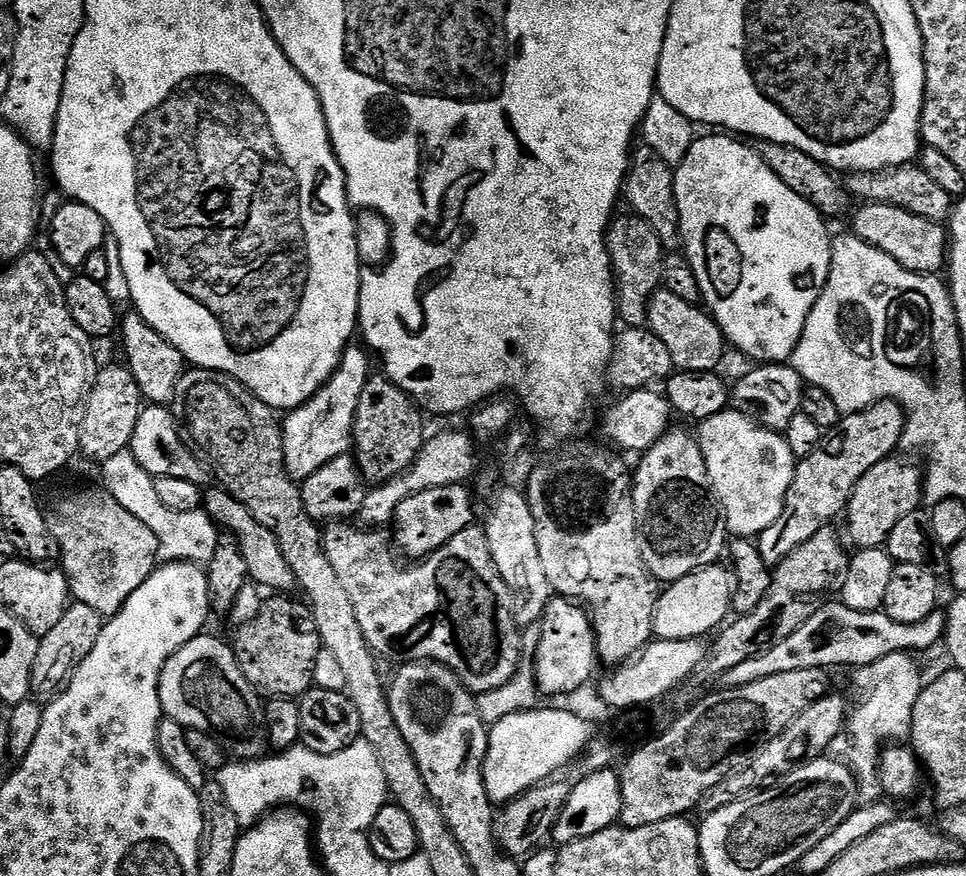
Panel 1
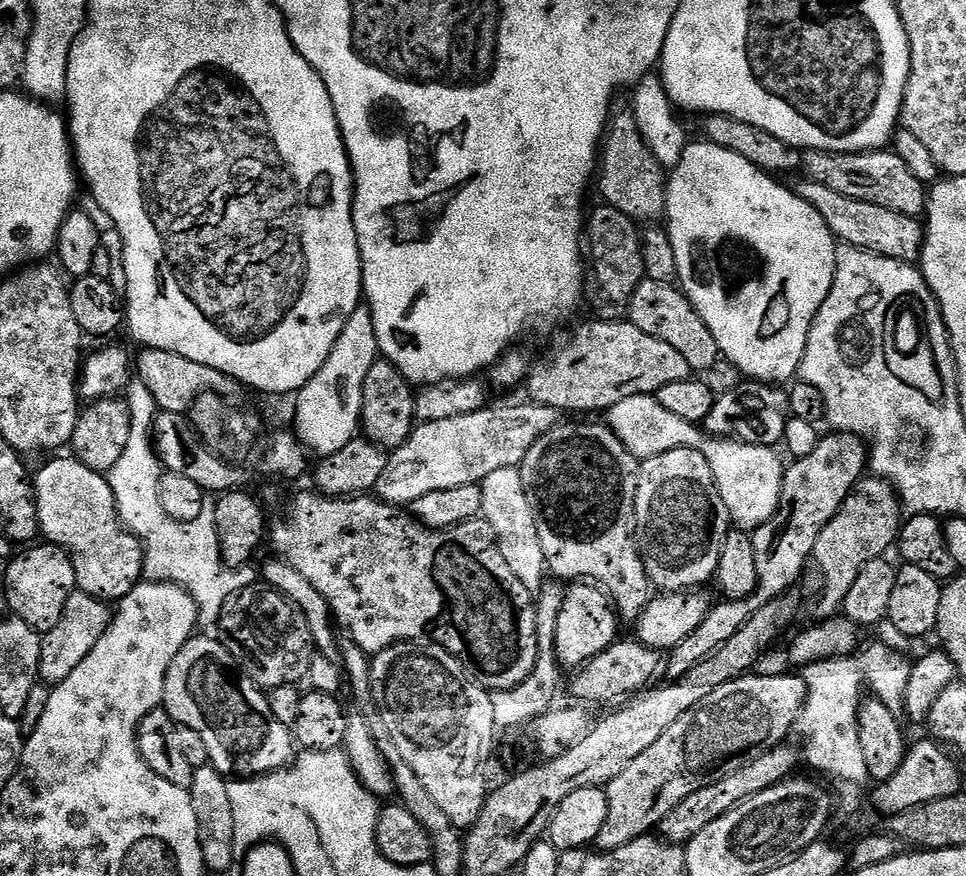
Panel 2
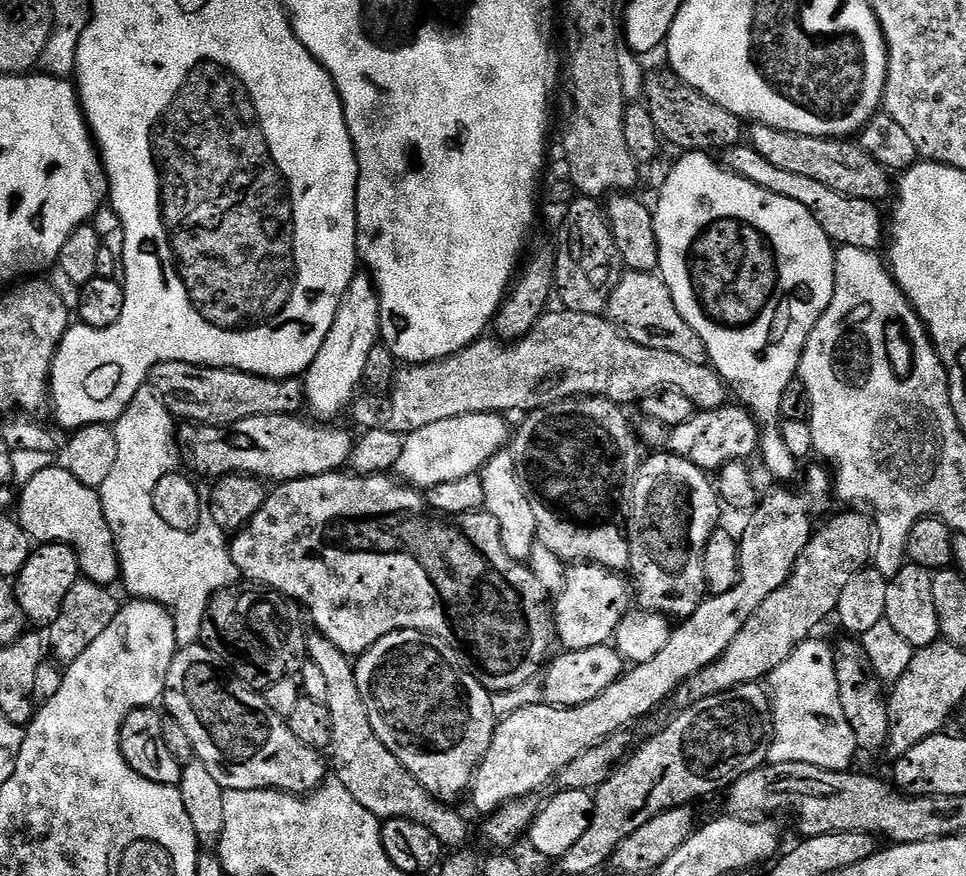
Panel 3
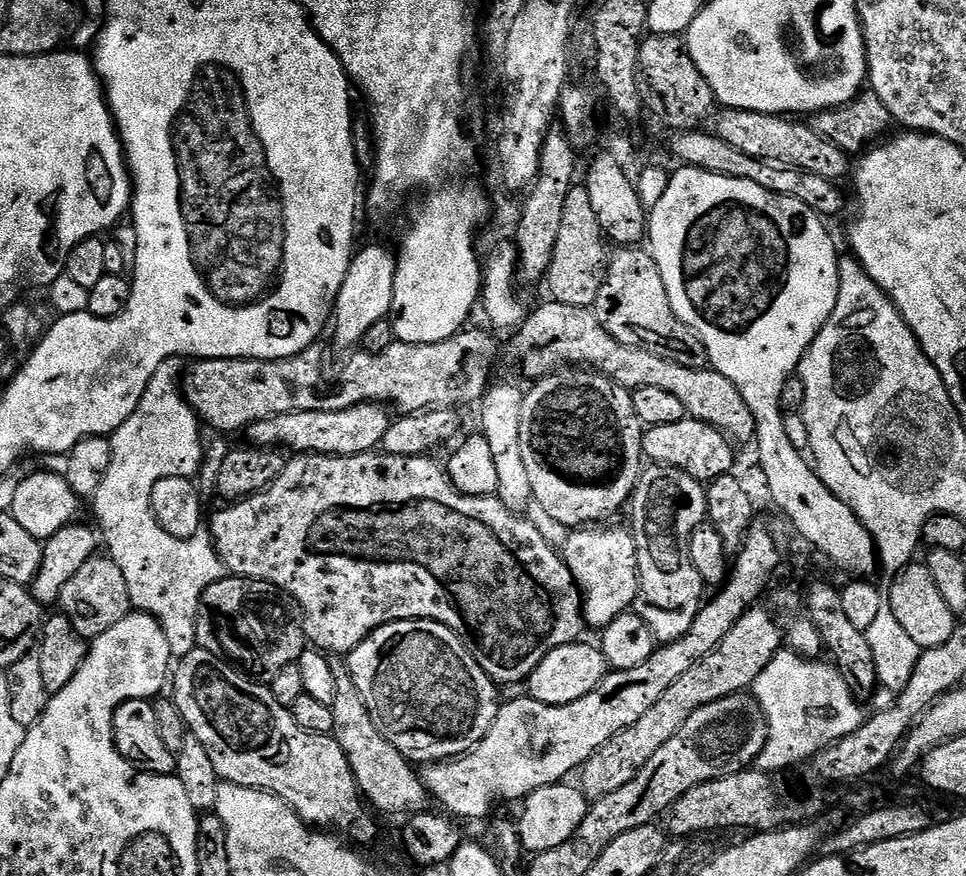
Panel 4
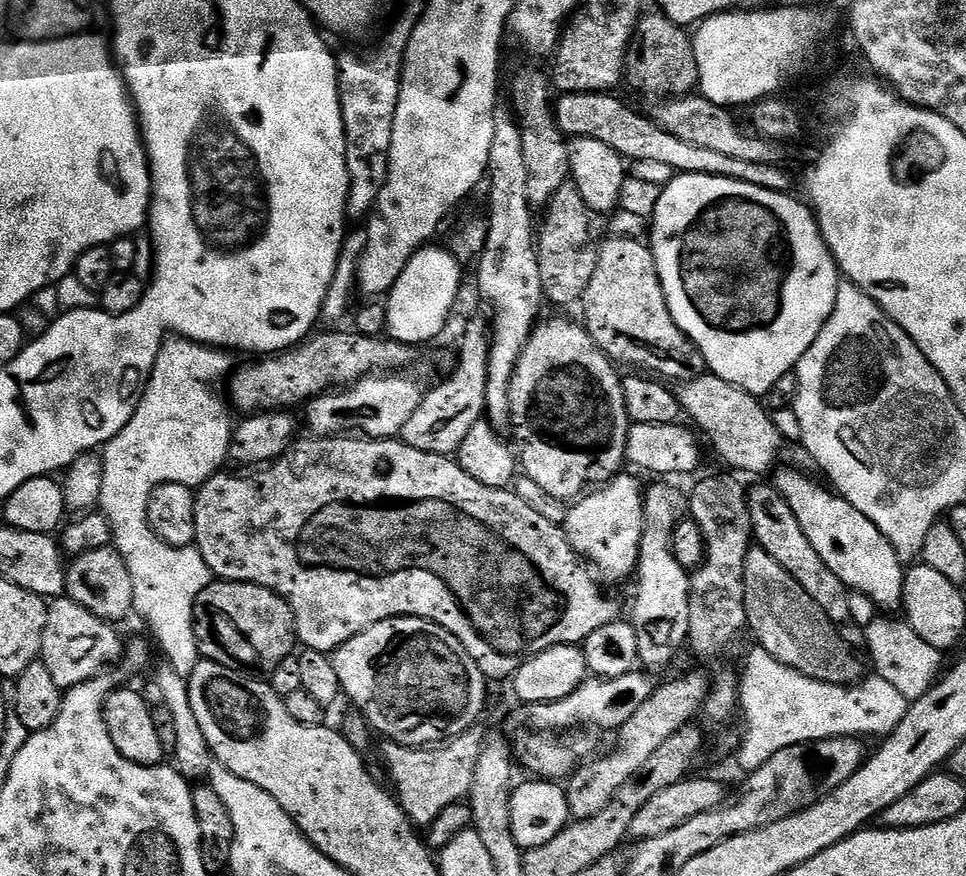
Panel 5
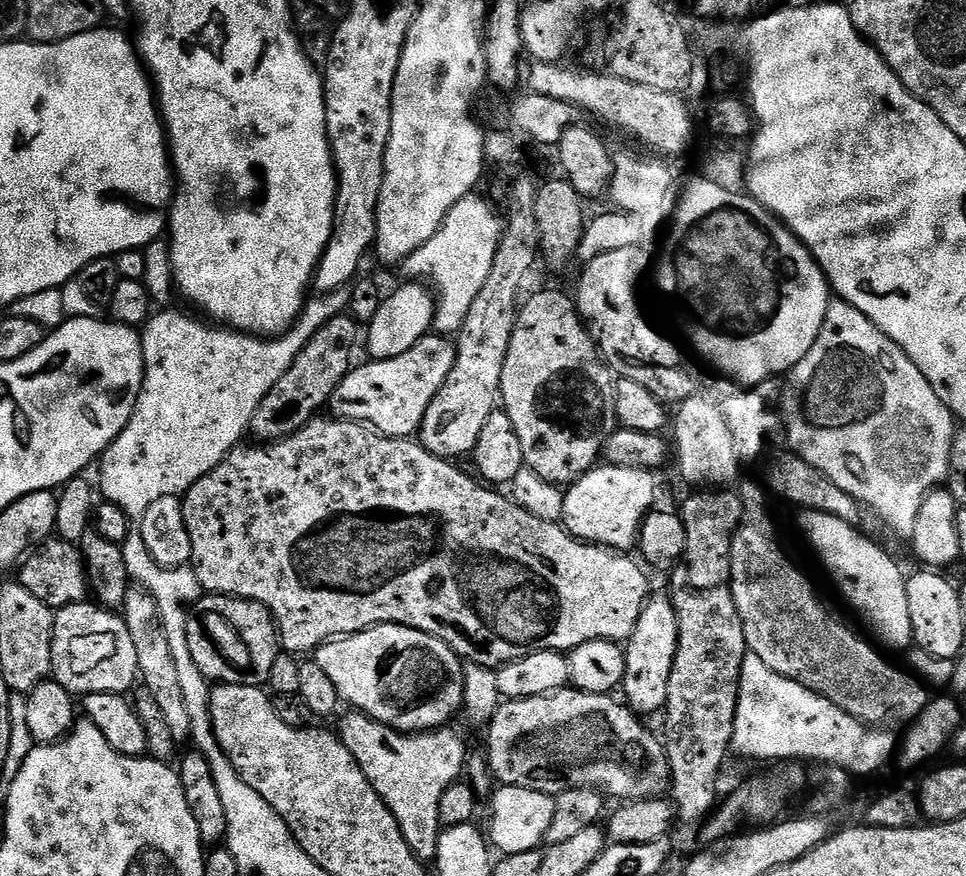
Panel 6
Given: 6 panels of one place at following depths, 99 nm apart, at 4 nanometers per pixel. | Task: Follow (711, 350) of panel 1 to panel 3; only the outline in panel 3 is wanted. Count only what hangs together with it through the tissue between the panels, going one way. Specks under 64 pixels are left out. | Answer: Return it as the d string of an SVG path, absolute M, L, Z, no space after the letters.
M625 271L618 286L610 294L606 316L629 340L642 346L650 346L654 350L670 350L670 354L678 354L690 362L709 363L708 351L702 338L698 338L698 334L690 330L686 318L678 314L678 306L674 306L674 298L670 298L666 282L656 272Z

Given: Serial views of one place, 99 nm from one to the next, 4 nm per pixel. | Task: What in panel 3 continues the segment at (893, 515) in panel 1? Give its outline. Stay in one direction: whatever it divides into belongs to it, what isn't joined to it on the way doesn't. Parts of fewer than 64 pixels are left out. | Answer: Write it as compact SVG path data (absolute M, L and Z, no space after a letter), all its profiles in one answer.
M856 511L860 512L840 512L813 531L810 542L806 542L806 550L802 550L798 562L794 562L792 576L786 578L786 582L778 586L778 590L774 590L774 594L770 594L754 614L750 614L746 626L738 630L738 638L726 646L719 660L698 670L698 674L676 689L670 697L670 704L676 712L684 712L702 702L702 698L722 694L734 686L763 681L774 669L782 666L790 654L794 654L803 640L815 633L812 631L827 616L835 613L842 589L854 579L854 574L869 567L874 556L873 517L867 511Z

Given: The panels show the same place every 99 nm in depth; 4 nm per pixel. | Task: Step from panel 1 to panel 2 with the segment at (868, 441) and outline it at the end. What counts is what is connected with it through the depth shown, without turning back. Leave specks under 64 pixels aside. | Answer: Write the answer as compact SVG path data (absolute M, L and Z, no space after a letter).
M833 431L832 436L821 435L814 450L806 457L793 459L785 467L784 481L780 487L780 505L778 510L760 528L751 533L752 553L756 567L756 589L744 600L724 600L720 604L713 603L708 609L706 618L694 634L687 636L684 641L671 649L666 660L667 679L680 680L686 670L694 670L698 662L702 662L710 654L714 654L762 606L771 600L781 599L784 592L800 576L800 571L807 569L814 550L814 542L818 534L838 514L842 502L850 494L850 490L865 475L870 464L870 448L859 436L851 436L849 432Z

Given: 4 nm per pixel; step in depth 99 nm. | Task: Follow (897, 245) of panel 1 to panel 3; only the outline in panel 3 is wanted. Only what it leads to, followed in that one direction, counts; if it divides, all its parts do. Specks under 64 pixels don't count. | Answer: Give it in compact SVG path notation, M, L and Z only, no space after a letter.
M741 142L732 148L725 148L722 153L722 163L728 171L735 176L746 178L754 182L754 186L762 186L762 190L770 190L770 194L778 194L782 198L790 198L790 202L798 202L798 206L806 206L810 214L822 226L822 230L832 240L836 246L858 246L871 252L877 251L886 240L886 216L880 213L881 205L875 200L863 200L862 198L850 198L846 194L838 194L838 190L830 190L830 186L822 186L822 182L814 182L814 178L806 178L803 174L789 174L786 170L781 170L779 166L774 166L771 162L766 162L758 150L752 148L751 143Z

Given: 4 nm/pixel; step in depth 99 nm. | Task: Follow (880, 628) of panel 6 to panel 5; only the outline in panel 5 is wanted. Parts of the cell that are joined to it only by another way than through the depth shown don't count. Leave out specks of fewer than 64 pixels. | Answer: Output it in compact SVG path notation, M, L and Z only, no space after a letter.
M782 468L775 473L777 476L776 480L774 479L774 487L782 494L786 506L790 506L790 510L794 510L794 518L798 518L798 526L802 526L802 534L806 534L806 538L810 538L810 546L814 546L814 550L818 550L818 558L822 558L822 562L826 562L826 566L830 566L830 570L834 570L834 574L838 574L838 578L842 578L842 582L849 590L860 592L872 600L877 609L899 609L904 598L906 568L898 558L894 546L890 546L890 542L880 533L878 526L874 526L874 522L870 522L870 518L866 518L866 514L862 514L862 510L854 510L854 506L850 506L850 502L846 502L844 497L835 491L829 490L827 487L819 488L814 481L807 480L802 473Z

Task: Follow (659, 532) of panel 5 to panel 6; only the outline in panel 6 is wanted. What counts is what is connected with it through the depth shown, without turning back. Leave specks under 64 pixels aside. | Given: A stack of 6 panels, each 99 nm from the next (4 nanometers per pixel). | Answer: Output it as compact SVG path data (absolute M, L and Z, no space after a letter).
M653 595L645 604L632 636L626 642L626 674L622 685L623 699L633 713L648 718L651 712L659 713L666 702L666 686L674 666L678 644L678 624L671 600L667 595Z

